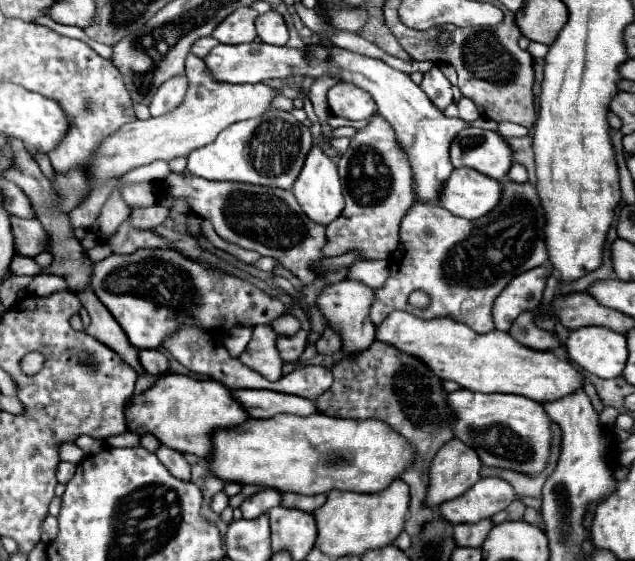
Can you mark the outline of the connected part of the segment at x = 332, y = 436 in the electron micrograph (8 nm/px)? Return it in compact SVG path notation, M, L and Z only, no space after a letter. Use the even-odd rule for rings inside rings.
M313 414L311 418L267 418L267 420L247 420L243 426L215 432L213 436L213 456L211 472L223 480L235 480L241 484L263 484L277 490L297 492L297 494L327 494L329 490L349 490L349 492L381 492L393 480L415 464L417 452L401 434L397 434L389 424L367 418L331 418L325 414Z

